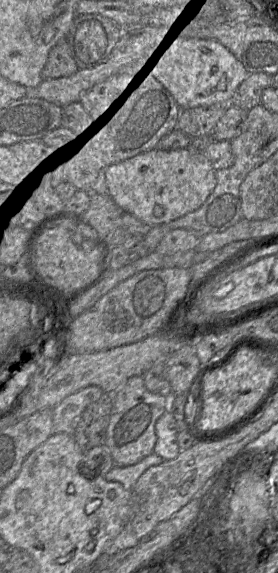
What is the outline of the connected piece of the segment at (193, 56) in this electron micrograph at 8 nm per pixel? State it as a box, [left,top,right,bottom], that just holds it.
[152,35,249,109]

